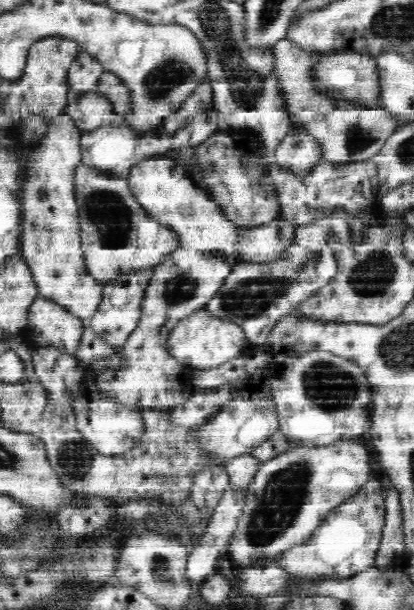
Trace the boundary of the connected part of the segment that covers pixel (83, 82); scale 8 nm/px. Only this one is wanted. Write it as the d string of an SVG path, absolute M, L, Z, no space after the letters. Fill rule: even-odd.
M86 51L80 53L68 68L68 73L66 73L65 87L68 88L67 95L74 99L94 91L96 81L98 81L98 77L100 77L103 70L100 63L92 59L92 56Z

